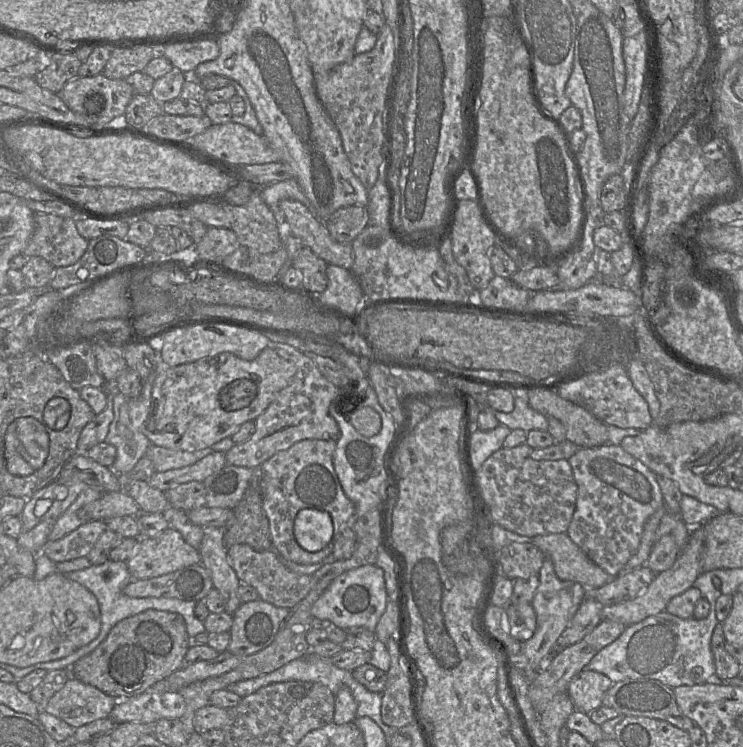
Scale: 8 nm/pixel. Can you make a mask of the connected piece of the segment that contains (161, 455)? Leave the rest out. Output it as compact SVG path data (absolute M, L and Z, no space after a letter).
M151 444L147 449L145 456L151 460L155 472L165 472L193 465L211 453L211 447L188 452Z

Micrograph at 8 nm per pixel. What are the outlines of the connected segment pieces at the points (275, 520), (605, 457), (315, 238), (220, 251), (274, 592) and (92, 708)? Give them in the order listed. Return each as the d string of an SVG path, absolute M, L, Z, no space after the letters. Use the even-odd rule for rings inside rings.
M305 439L293 444L290 448L279 451L266 460L261 466L261 494L263 510L269 520L272 544L287 560L298 564L309 565L321 562L333 552L334 544L340 533L355 519L355 507L344 493L333 466L333 457L336 449L335 440ZM305 508L326 511L333 521L333 538L329 544L320 551L311 552L301 547L293 532L294 520L297 513Z
M609 443L600 447L579 449L568 462L578 490L575 511L566 533L596 565L611 576L617 576L637 552L647 519L664 506L656 475L640 460L625 452L620 445Z
M284 199L280 202L290 233L299 245L306 246L327 264L333 264L351 270L354 254L351 243L337 242L330 234L324 221L303 203Z
M208 227L195 246L200 259L222 261L239 247L239 241L231 228Z
M235 544L227 548L227 554L239 581L255 588L259 599L276 607L293 608L311 589L312 576L291 571L269 550L258 551L247 544Z
M70 679L50 698L42 710L76 729L108 718L116 704L115 698L96 687Z

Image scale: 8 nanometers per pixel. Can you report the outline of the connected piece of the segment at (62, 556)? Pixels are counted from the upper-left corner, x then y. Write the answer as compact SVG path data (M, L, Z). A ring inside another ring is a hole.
M90 520L60 539L48 540L42 552L55 563L87 557L106 528L104 521Z

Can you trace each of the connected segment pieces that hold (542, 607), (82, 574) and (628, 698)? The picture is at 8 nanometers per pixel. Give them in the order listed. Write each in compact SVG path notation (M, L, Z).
M544 555L538 578L539 585L531 602L536 614L536 630L530 639L521 643L522 653L527 658L530 668L539 672L557 651L557 641L585 599L586 589L577 582L559 579L553 562L547 555Z
M108 559L103 564L91 565L88 568L73 571L65 575L69 579L86 587L96 597L101 614L100 632L89 644L79 648L69 656L53 661L38 663L35 664L35 667L42 667L43 670L50 671L64 670L68 666L72 666L80 658L92 652L106 638L107 634L116 623L148 609L163 610L180 614L184 618L187 633L192 640L197 634L206 631L203 622L194 615L196 601L163 597L134 598L125 595L123 589L133 580L133 578L128 570L127 563L124 561L113 561Z
M625 679L613 683L605 693L603 705L615 709L618 714L624 716L642 716L664 720L686 731L696 725L680 710L674 688L655 679Z

